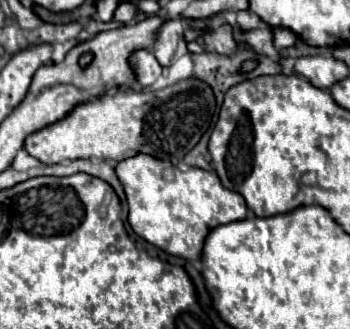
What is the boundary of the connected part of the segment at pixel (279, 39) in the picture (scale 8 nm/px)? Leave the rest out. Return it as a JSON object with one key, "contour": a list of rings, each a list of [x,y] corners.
{"contour":[[[273,27],[271,29],[273,33],[273,45],[277,49],[283,49],[283,47],[291,47],[295,41],[297,41],[297,35],[289,29],[281,29],[281,27]]]}

